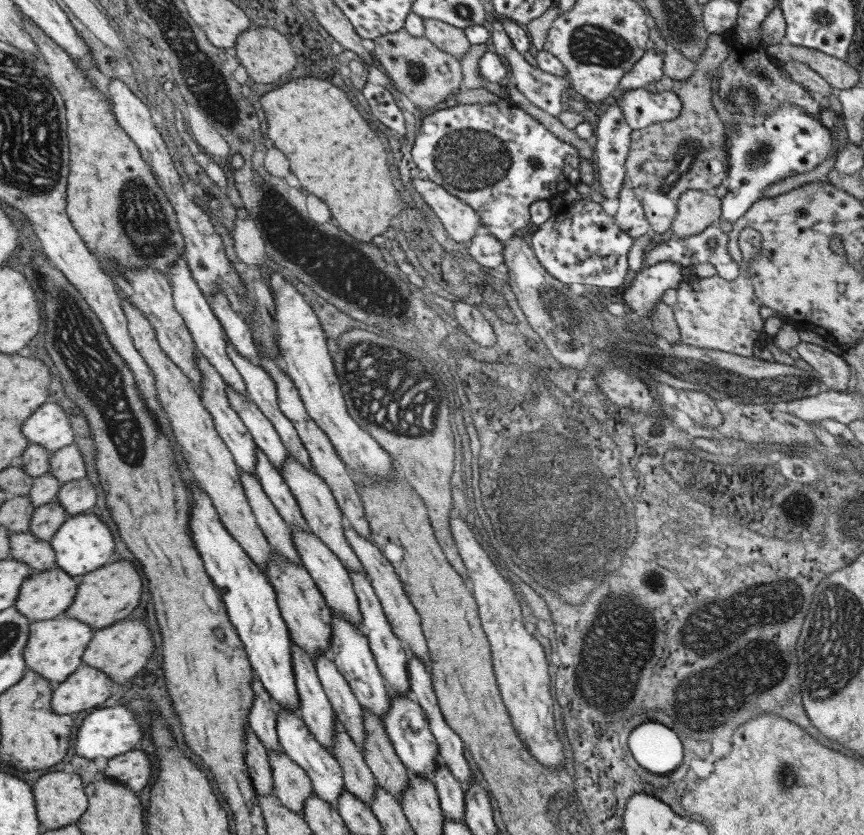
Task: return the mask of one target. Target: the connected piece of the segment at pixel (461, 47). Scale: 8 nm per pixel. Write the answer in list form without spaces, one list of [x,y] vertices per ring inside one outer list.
[[[425,19],[425,37],[444,53],[460,59],[468,53],[471,43],[466,38],[464,29],[438,19]]]

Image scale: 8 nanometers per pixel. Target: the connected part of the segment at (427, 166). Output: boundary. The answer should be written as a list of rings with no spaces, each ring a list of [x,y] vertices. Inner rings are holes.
[[[498,99],[494,103],[490,104],[470,104],[470,105],[457,105],[450,108],[436,109],[434,113],[427,115],[422,122],[421,132],[418,131],[416,140],[414,141],[414,147],[412,147],[412,156],[416,166],[420,168],[423,173],[423,177],[428,178],[430,181],[438,184],[444,191],[449,194],[458,197],[466,204],[470,205],[478,214],[483,226],[488,229],[488,232],[492,233],[500,242],[505,244],[511,238],[512,235],[518,234],[520,231],[530,222],[530,204],[537,200],[547,199],[550,200],[553,197],[562,196],[570,188],[576,188],[580,184],[580,155],[578,155],[578,149],[574,146],[566,143],[552,132],[548,131],[540,122],[537,122],[532,116],[526,114],[524,110],[520,109],[513,101],[508,99]],[[533,158],[538,158],[538,164],[532,163]]]

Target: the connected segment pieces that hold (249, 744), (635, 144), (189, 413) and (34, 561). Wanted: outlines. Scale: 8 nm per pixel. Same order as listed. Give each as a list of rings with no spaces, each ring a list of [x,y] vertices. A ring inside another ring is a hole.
[[[248,725],[245,728],[246,756],[249,777],[258,795],[274,795],[273,772],[267,757],[267,748]]]
[[[720,33],[709,34],[706,52],[695,66],[691,78],[684,82],[658,81],[658,88],[676,95],[680,101],[679,116],[672,121],[654,123],[631,132],[631,145],[625,158],[625,176],[630,180],[634,195],[642,203],[645,217],[654,233],[671,228],[678,212],[678,199],[688,190],[713,191],[728,177],[727,128],[713,104],[710,73],[726,60],[730,48]]]
[[[124,295],[121,307],[126,315],[127,327],[134,346],[154,375],[157,399],[167,414],[173,437],[179,444],[186,466],[192,471],[199,487],[211,498],[224,529],[240,544],[252,562],[266,574],[268,564],[274,562],[275,550],[258,526],[240,480],[240,468],[235,463],[230,449],[219,437],[212,415],[205,409],[190,378],[162,350],[155,330],[143,312],[130,300],[126,300]]]
[[[30,532],[10,535],[9,558],[20,560],[38,573],[56,565],[56,553],[50,542],[40,540]]]

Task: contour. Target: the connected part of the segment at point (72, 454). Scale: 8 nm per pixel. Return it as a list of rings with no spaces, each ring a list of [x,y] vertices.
[[[75,443],[57,450],[49,460],[49,473],[63,485],[86,477],[84,460]]]

